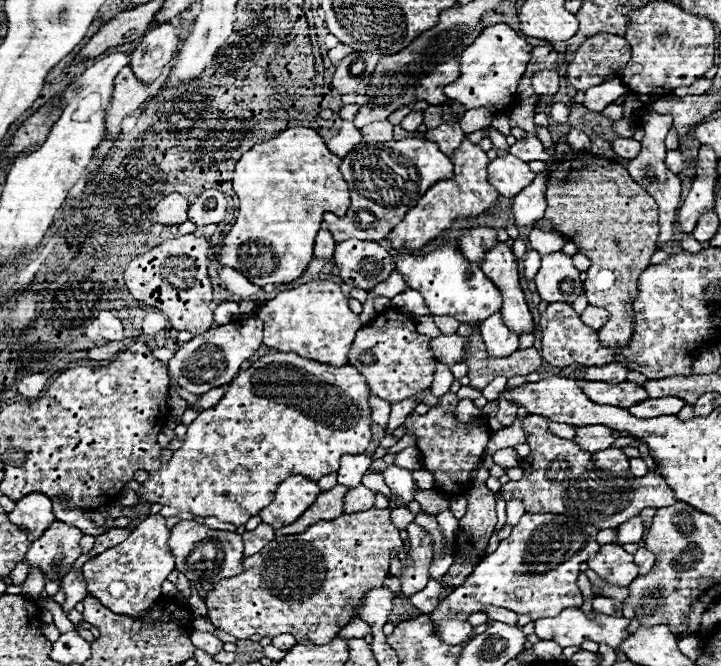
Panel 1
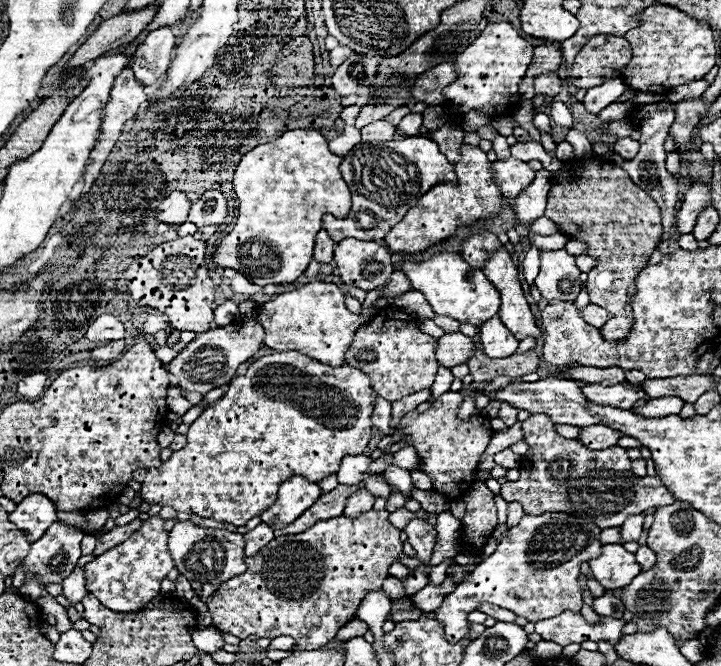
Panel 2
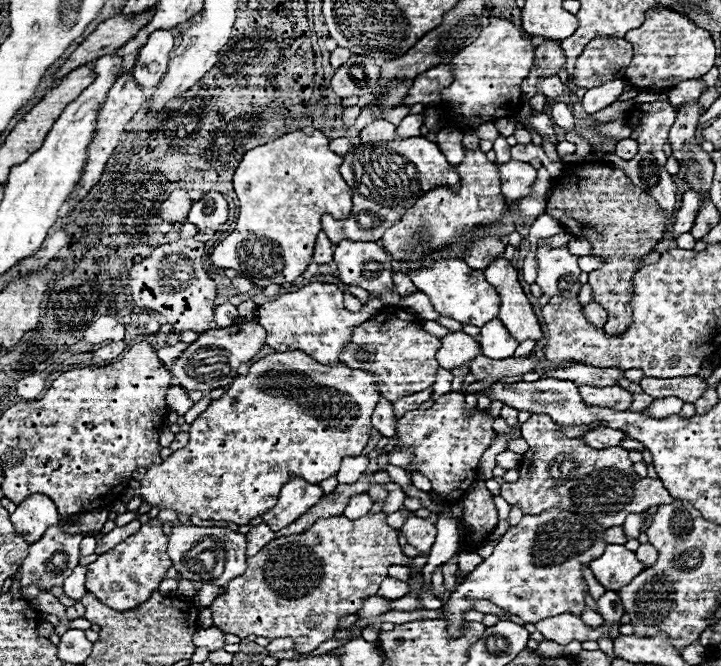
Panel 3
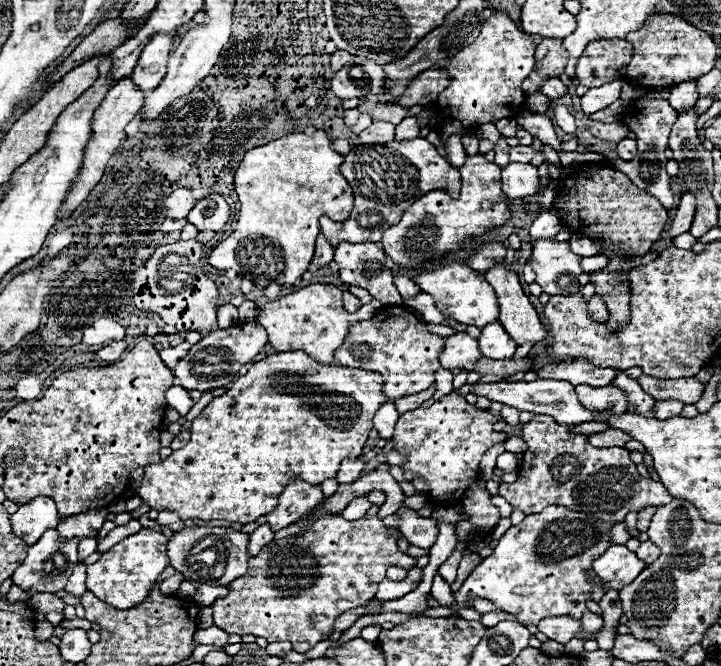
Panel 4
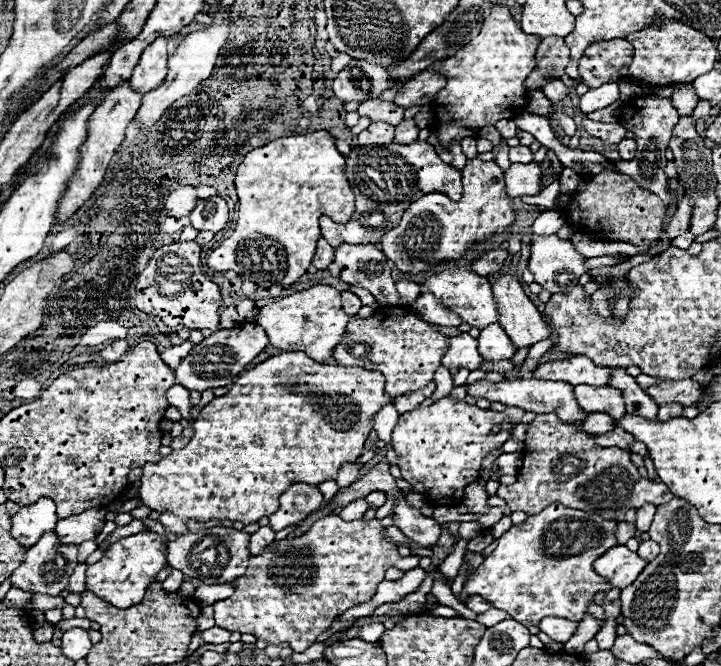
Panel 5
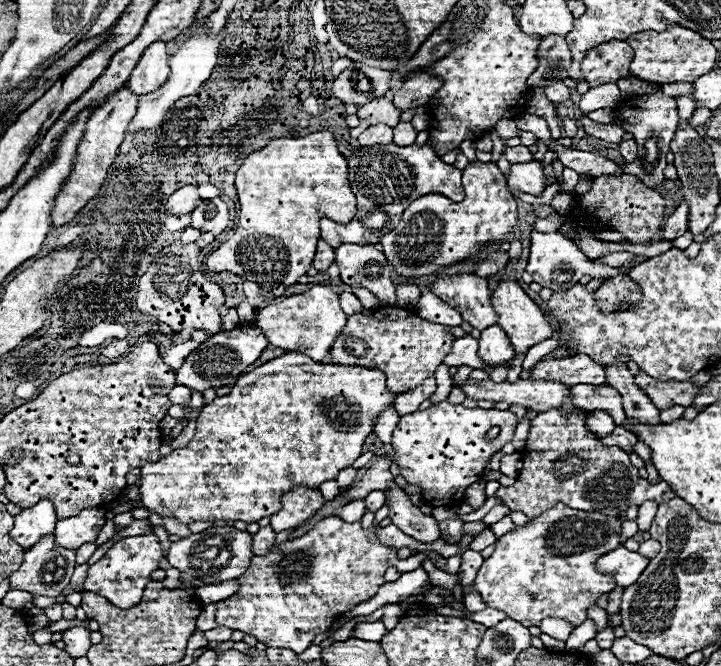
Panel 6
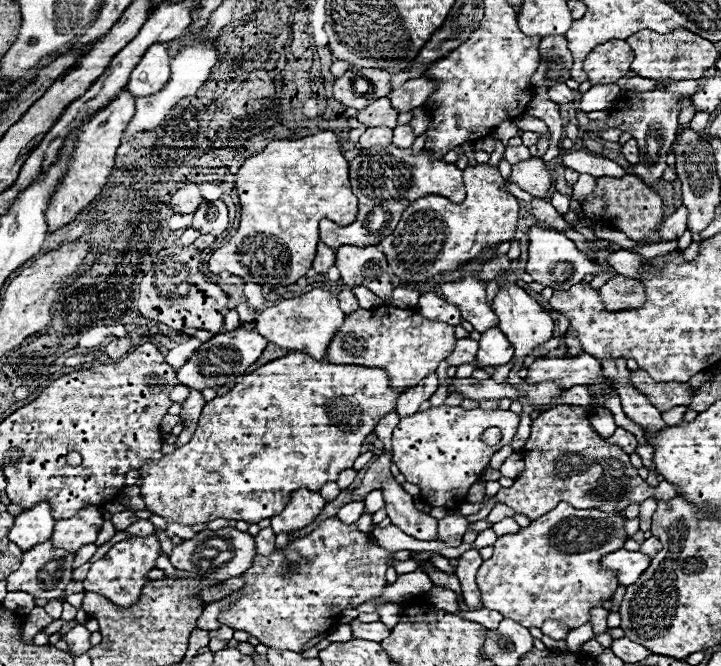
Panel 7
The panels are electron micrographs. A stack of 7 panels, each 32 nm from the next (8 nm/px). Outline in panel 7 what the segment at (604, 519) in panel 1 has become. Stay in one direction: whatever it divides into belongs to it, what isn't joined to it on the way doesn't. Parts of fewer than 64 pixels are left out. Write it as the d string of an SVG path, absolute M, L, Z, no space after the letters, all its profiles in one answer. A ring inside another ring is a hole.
M578 406L550 408L542 412L532 422L532 434L524 446L526 468L522 476L510 488L500 488L494 500L508 504L514 512L534 520L554 508L554 504L558 502L568 502L572 508L580 510L598 508L602 512L616 514L632 502L642 504L650 496L656 500L670 500L678 496L678 490L666 482L650 488L646 480L638 475L637 469L630 464L628 454L622 452L618 446L606 444L592 430L586 414L588 410Z

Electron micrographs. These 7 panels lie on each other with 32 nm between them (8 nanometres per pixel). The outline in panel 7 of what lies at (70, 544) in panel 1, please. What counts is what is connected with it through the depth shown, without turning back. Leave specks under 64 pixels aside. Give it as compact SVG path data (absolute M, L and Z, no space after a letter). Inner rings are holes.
M52 540L36 544L34 548L24 552L20 568L6 578L8 590L10 592L22 590L22 592L32 594L34 598L60 598L64 596L66 584L72 580L72 564L74 564L74 554L62 548L54 548Z

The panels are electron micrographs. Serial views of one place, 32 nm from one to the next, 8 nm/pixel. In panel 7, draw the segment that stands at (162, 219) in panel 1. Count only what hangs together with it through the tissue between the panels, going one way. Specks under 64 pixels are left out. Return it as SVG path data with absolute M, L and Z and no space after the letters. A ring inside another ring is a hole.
M186 184L184 188L180 188L180 190L174 192L174 196L170 198L170 204L168 206L176 214L190 214L190 212L194 212L194 208L198 208L198 204L202 200L204 198L198 192L198 184Z

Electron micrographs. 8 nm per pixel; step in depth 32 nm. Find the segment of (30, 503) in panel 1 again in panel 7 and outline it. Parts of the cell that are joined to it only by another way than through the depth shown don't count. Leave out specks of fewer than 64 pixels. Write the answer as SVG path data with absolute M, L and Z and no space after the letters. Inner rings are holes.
M38 502L34 508L24 510L16 516L14 526L10 530L10 540L14 540L22 550L30 550L34 544L50 538L54 532L54 516L48 502Z

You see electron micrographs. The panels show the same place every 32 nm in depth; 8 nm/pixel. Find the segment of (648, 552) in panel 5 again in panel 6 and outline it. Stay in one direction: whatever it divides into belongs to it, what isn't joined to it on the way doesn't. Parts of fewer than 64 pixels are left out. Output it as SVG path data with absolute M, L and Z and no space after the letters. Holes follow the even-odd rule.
M646 540L646 542L642 542L642 544L640 544L638 552L640 552L642 556L646 556L648 560L652 560L652 558L660 552L660 544L658 544L656 540Z

